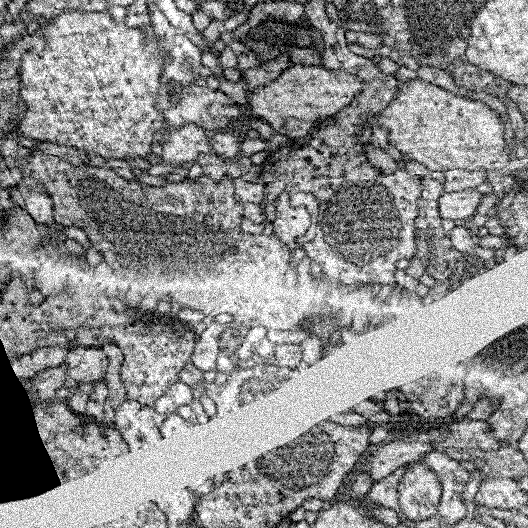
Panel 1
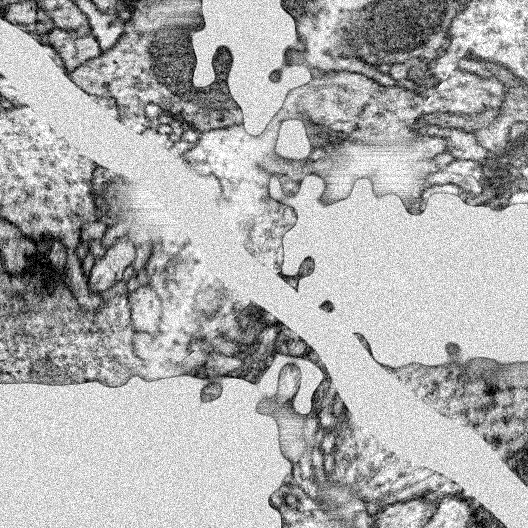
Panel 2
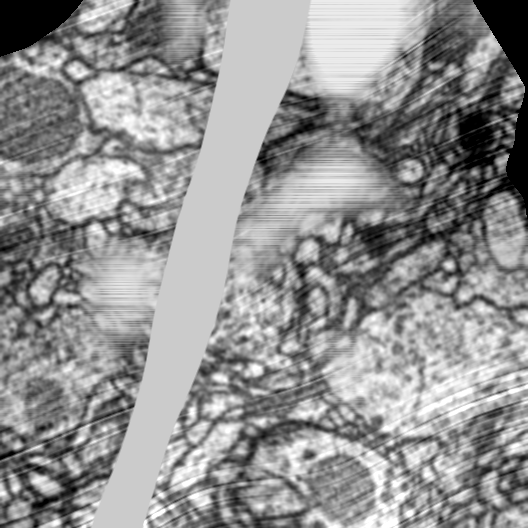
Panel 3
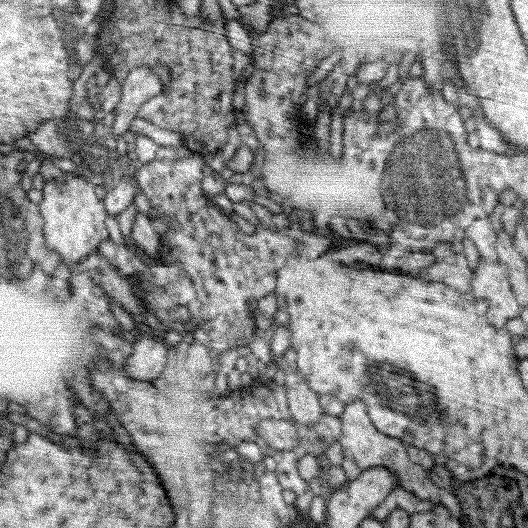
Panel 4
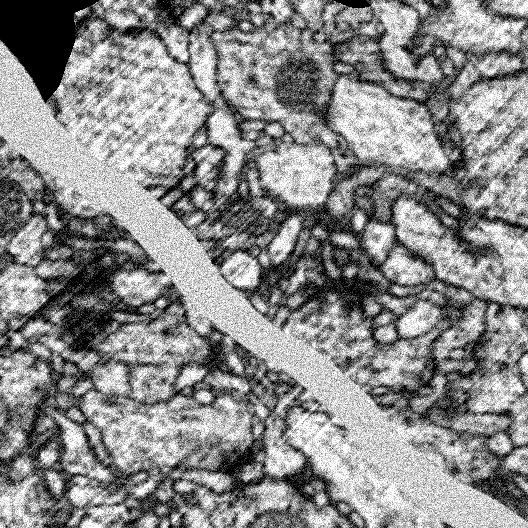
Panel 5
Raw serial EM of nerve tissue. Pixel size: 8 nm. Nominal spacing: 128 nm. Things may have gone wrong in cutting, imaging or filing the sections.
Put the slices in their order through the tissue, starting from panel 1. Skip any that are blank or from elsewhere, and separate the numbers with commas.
1, 2, 3, 4, 5

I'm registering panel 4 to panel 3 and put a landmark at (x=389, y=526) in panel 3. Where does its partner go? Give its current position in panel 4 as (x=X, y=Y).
(x=496, y=195)

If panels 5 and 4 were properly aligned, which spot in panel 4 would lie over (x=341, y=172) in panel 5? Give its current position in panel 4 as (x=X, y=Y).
(x=74, y=255)

